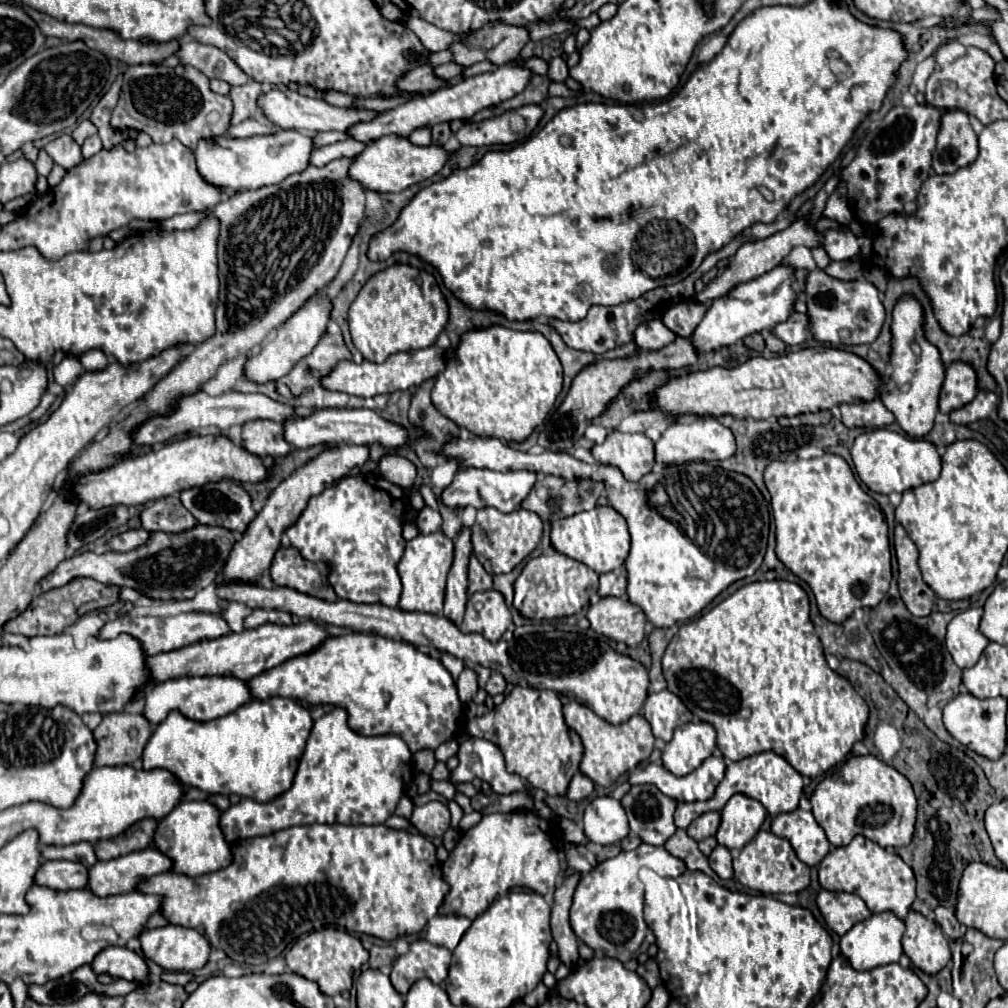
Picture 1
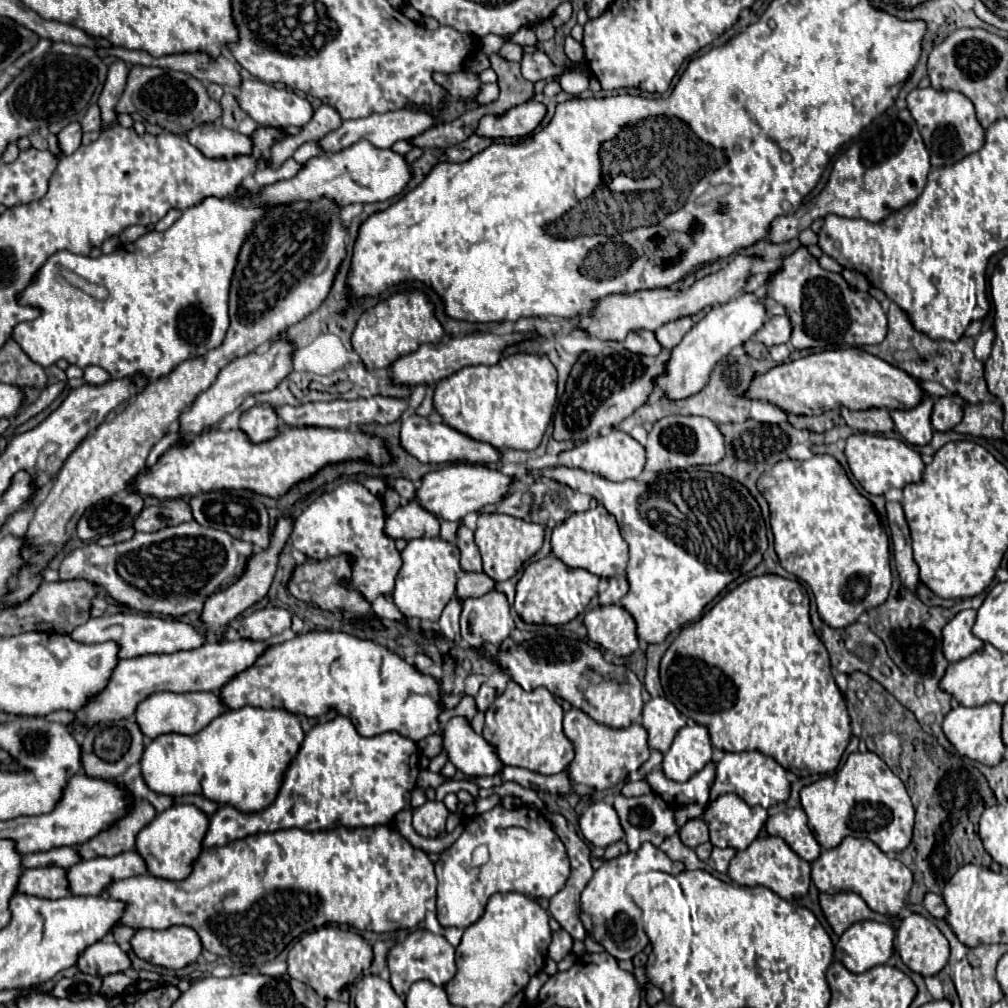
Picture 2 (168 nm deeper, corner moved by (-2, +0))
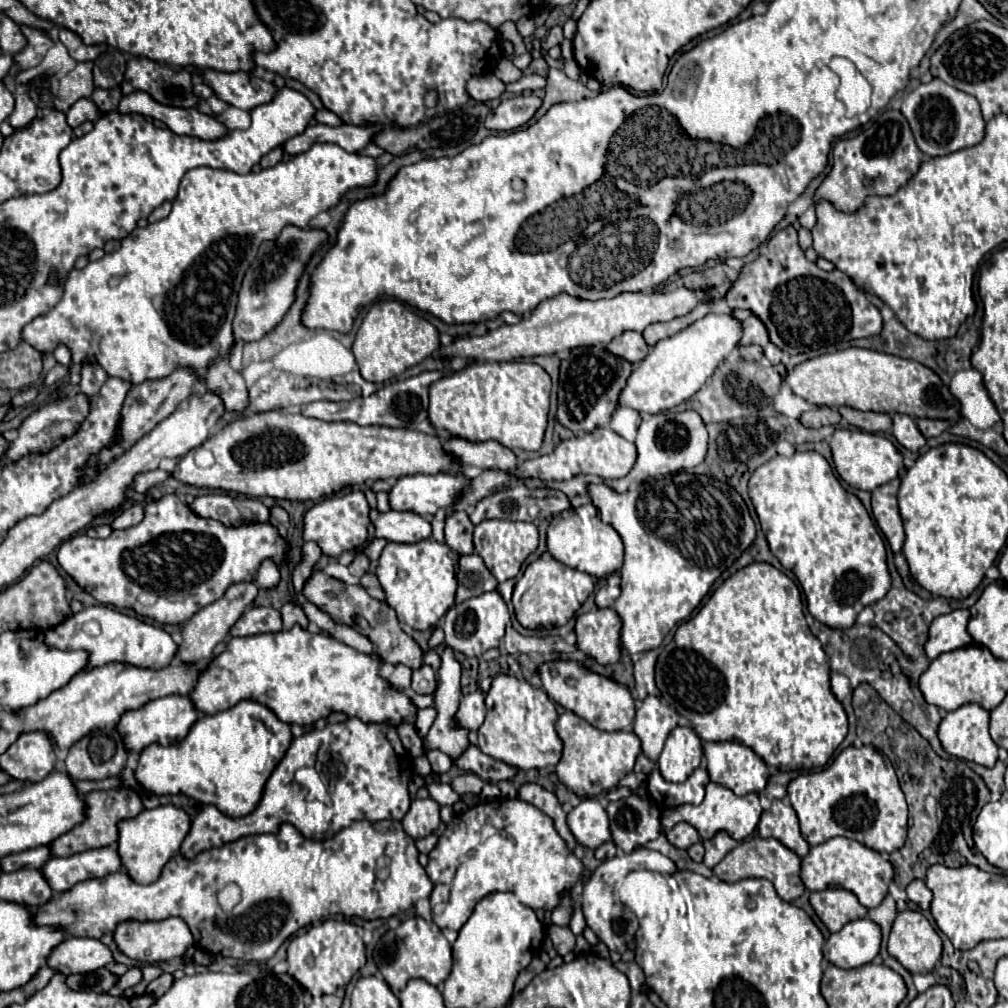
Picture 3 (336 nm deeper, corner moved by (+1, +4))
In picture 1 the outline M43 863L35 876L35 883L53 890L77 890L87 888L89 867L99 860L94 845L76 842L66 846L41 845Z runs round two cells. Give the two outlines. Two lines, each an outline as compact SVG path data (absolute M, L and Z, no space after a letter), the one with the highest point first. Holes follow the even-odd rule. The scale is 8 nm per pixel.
M76 842L66 846L41 845L40 853L45 860L70 860L85 866L94 866L99 860L95 855L94 845L90 842Z
M45 860L38 869L35 883L53 890L77 890L87 888L89 866L70 860Z

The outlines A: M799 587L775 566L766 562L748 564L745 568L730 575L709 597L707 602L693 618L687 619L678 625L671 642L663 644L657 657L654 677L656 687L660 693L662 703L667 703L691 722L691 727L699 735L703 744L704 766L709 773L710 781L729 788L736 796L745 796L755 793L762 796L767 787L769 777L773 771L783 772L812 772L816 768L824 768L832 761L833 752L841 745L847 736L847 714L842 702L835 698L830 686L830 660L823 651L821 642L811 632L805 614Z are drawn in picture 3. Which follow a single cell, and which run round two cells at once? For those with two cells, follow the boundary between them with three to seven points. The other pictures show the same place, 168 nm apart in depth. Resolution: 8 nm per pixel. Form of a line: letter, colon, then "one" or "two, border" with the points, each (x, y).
A: two, border (704, 742), (736, 740), (750, 747), (771, 770)

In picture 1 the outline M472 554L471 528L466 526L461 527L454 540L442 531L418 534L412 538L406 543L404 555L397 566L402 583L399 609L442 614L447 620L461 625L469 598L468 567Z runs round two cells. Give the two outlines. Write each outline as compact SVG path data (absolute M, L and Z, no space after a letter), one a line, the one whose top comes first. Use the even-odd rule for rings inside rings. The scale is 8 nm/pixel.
M461 527L454 541L454 559L449 574L447 574L442 615L447 620L452 620L455 624L461 625L469 598L467 595L468 567L470 556L473 554L471 528Z
M442 531L418 534L406 543L404 555L397 566L402 583L399 609L436 615L443 613L447 574L454 559L454 543Z

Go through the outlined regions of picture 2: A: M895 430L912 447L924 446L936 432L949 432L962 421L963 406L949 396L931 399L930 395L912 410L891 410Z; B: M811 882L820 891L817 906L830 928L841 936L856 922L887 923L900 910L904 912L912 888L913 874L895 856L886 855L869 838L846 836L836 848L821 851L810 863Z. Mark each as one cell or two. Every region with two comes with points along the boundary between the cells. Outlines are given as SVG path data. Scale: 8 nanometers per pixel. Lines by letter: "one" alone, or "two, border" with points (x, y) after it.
A: two, border (933, 399), (930, 422), (934, 430)
B: two, border (820, 893), (853, 891), (869, 907), (882, 913), (888, 919)

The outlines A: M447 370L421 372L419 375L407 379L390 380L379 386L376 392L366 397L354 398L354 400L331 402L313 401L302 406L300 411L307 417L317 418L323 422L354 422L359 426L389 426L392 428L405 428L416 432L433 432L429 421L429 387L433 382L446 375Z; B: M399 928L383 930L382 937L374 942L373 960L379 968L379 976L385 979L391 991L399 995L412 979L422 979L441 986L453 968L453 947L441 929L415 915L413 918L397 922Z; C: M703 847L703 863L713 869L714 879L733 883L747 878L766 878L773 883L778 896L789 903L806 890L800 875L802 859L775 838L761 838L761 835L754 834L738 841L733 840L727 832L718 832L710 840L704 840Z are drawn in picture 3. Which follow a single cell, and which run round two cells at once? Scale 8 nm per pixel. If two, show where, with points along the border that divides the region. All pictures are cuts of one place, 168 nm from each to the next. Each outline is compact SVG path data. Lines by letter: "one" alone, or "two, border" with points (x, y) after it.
A: one
B: one
C: two, border (740, 842), (726, 854), (713, 868)

